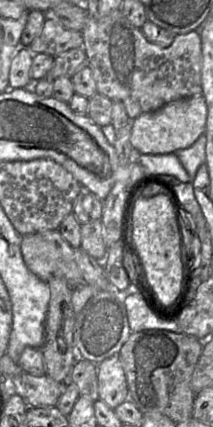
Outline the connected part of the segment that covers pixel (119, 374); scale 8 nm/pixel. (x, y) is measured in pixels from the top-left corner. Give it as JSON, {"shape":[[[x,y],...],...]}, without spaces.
{"shape":[[[119,354],[98,364],[98,392],[99,399],[113,410],[128,400],[127,379]]]}

